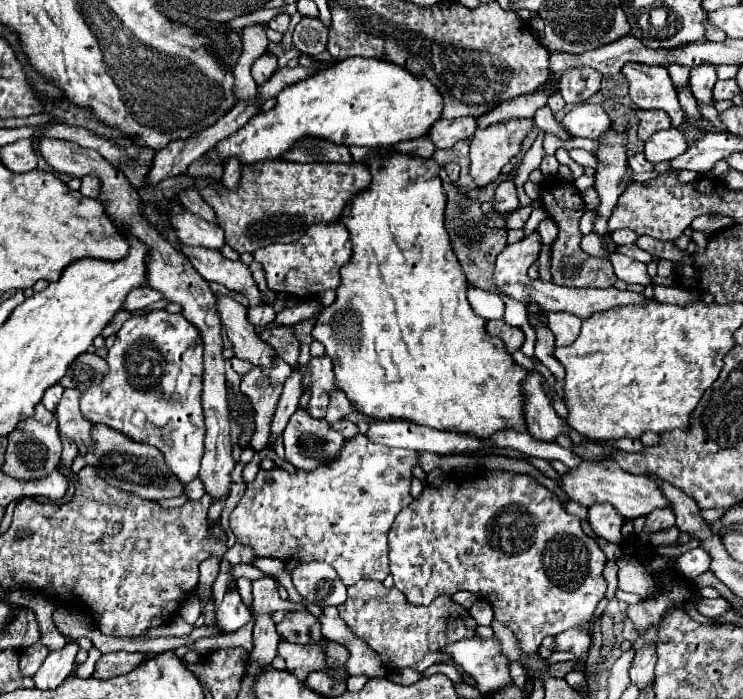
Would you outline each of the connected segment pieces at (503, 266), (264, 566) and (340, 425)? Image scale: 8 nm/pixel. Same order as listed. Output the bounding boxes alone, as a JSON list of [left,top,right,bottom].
[[495,232,647,318],[252,558,322,617],[331,420,359,438]]

